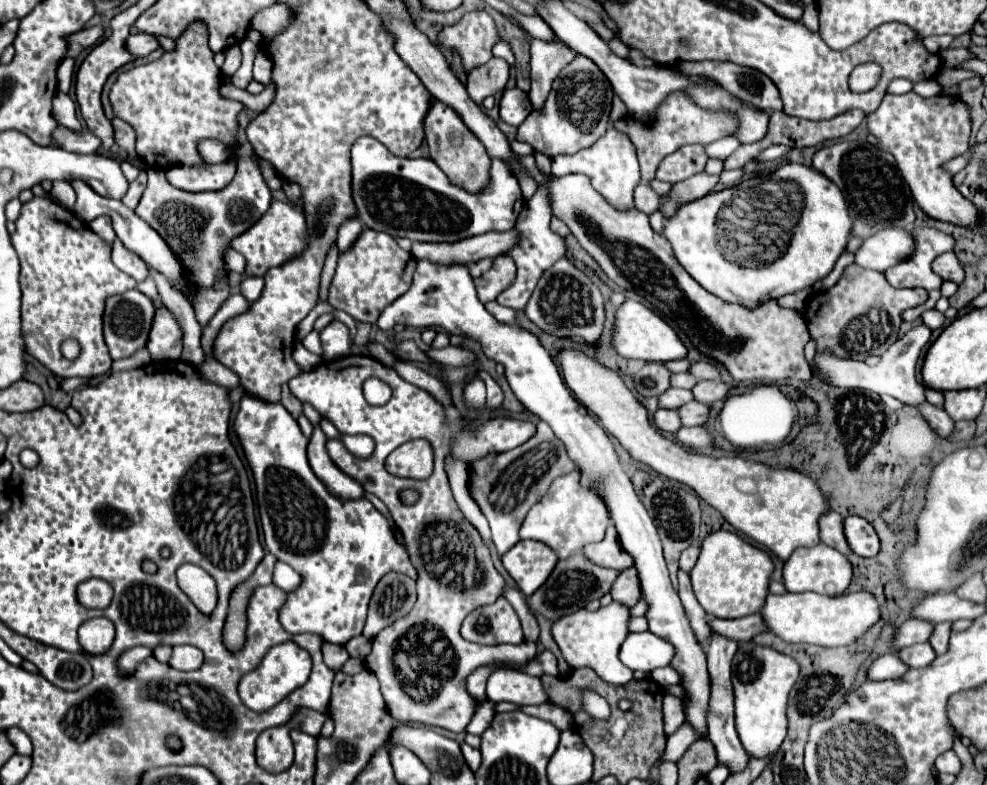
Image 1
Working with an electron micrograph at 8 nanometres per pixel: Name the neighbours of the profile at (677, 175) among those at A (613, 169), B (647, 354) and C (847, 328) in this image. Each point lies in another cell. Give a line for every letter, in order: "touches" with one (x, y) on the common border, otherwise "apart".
A: apart
B: apart
C: apart

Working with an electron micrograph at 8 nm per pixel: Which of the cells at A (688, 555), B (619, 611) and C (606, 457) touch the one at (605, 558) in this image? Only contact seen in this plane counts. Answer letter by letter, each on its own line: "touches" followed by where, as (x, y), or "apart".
A: apart
B: apart
C: touches (622, 546)

